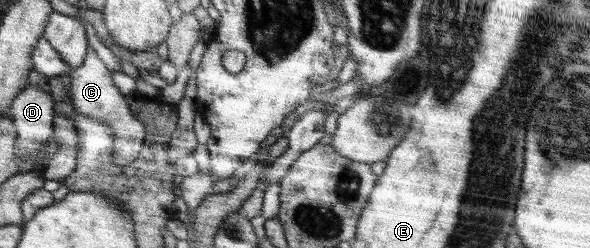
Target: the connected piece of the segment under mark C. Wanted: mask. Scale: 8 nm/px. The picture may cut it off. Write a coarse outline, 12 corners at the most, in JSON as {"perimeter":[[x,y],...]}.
{"perimeter":[[89,47],[69,72],[76,113],[113,128],[115,164],[129,164],[143,146],[112,72]]}

